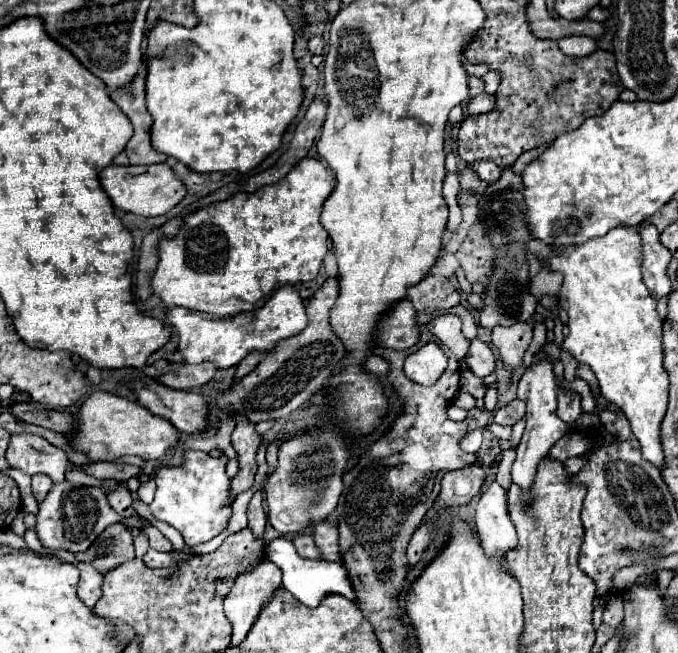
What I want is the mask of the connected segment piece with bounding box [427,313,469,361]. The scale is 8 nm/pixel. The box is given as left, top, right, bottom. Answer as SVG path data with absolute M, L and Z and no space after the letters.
M437 315L427 323L427 329L455 354L461 361L465 357L465 351L469 349L469 341L461 333L461 319L457 315Z

